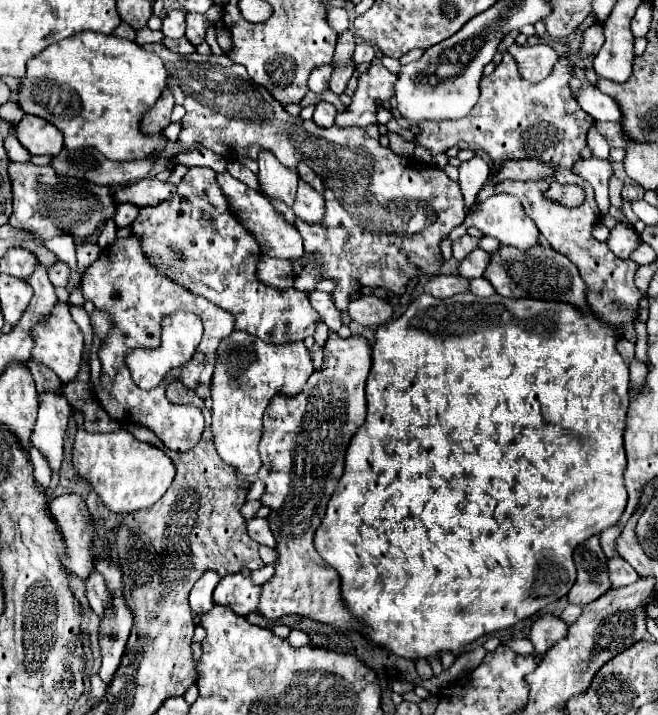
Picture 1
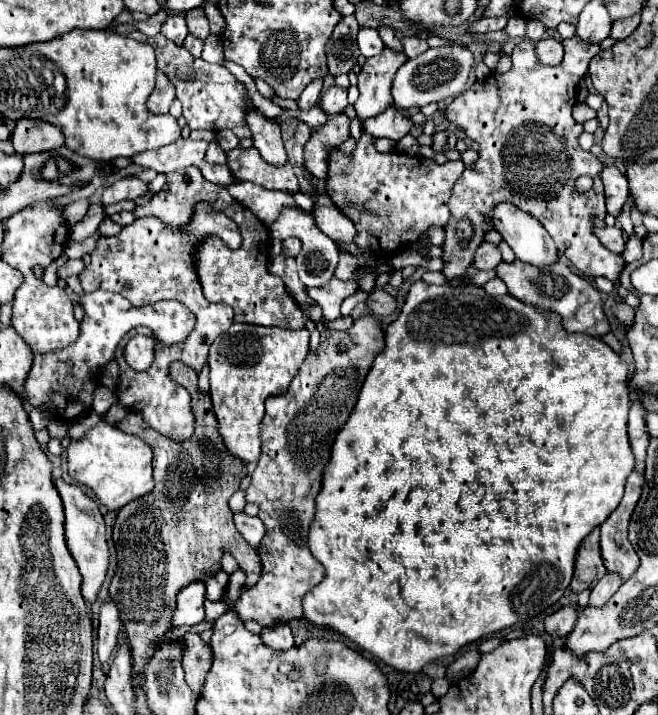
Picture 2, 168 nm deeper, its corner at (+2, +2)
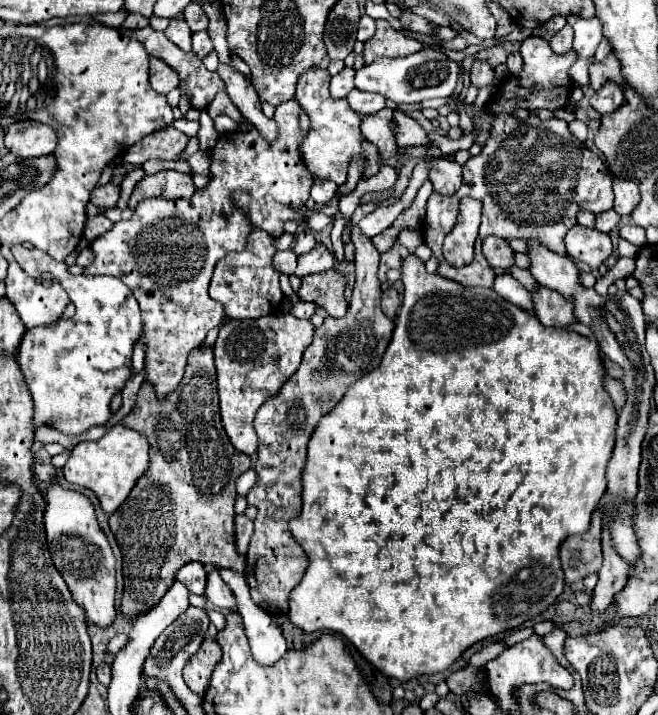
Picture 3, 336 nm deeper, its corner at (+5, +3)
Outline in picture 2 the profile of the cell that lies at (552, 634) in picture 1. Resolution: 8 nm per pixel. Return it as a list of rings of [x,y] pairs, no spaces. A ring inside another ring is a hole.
[[[564,606],[544,620],[544,630],[552,638],[564,638],[572,632],[576,618],[578,618],[578,612],[572,606]]]

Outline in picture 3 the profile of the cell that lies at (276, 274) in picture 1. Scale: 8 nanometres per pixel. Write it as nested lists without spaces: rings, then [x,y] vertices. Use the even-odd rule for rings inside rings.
[[[287,249],[287,251],[277,251],[275,257],[273,257],[273,265],[279,273],[287,273],[287,275],[293,275],[295,273],[295,265],[297,265],[297,255]]]

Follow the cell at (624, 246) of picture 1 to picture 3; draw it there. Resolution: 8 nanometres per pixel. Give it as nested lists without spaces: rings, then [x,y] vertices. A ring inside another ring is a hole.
[[[573,225],[565,235],[567,255],[597,269],[611,255],[611,239],[607,233],[597,229],[587,229],[583,225]]]

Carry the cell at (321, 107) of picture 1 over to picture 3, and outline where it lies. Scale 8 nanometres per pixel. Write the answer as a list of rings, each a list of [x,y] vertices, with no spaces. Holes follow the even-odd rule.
[[[345,67],[341,73],[337,73],[331,79],[331,95],[333,97],[347,97],[347,93],[355,87],[353,85],[353,77],[355,77],[355,69],[353,67]]]

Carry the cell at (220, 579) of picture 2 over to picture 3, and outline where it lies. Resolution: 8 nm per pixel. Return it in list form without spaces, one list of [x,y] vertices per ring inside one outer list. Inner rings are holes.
[[[191,561],[189,565],[185,565],[177,571],[177,581],[181,581],[191,593],[203,595],[205,593],[205,583],[207,583],[207,573],[205,573],[201,563]]]

